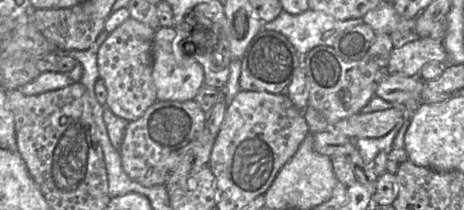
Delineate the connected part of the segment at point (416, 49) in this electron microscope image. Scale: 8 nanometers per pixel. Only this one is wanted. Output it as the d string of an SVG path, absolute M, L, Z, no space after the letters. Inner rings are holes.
M418 38L404 45L395 45L390 55L388 72L414 77L428 63L447 65L446 51L440 41Z

